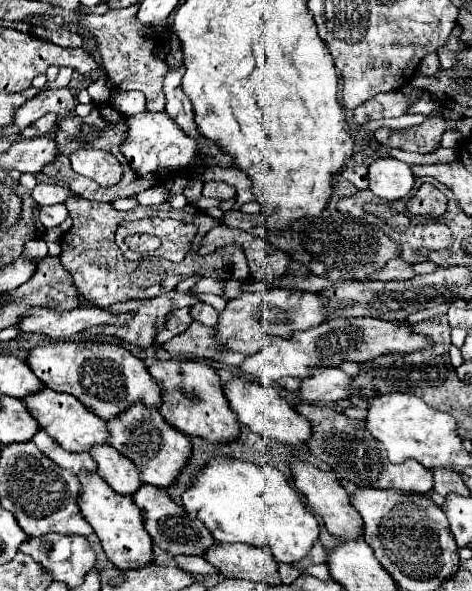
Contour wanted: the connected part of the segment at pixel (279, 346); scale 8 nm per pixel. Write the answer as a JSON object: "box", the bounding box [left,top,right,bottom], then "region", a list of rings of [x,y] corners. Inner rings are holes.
{"box":[240,317,430,385],"region":[[[356,317],[356,319],[332,319],[326,323],[320,323],[314,329],[298,331],[290,339],[274,337],[266,347],[262,347],[258,353],[244,359],[240,365],[240,371],[246,375],[252,375],[262,385],[270,385],[278,381],[280,377],[300,377],[302,367],[336,367],[342,361],[354,361],[364,363],[370,359],[376,359],[386,353],[412,353],[422,347],[430,345],[426,337],[416,335],[410,331],[408,325],[402,325],[400,321],[382,321],[374,317]]]}

